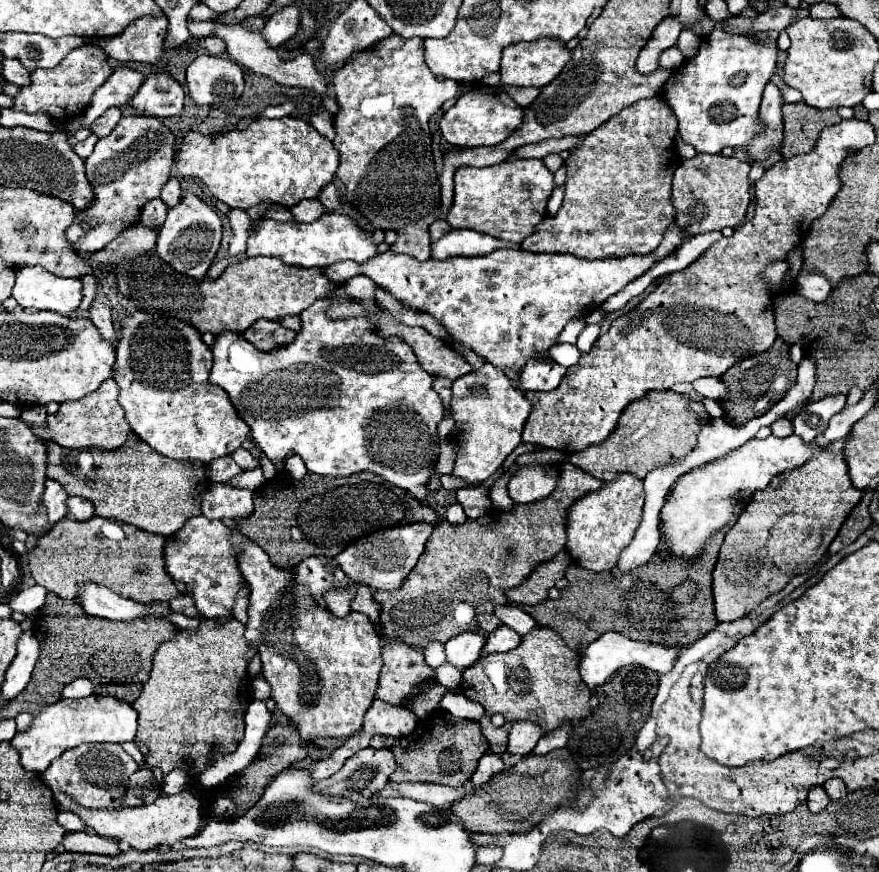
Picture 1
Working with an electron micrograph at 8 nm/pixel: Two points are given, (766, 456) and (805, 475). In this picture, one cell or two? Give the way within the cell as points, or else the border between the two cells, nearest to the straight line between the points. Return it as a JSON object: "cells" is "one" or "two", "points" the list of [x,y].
{"cells":"two","points":[[742,507],[750,501],[750,498],[756,492],[765,490],[778,474],[783,474],[803,466],[814,457],[814,454],[820,448]]}

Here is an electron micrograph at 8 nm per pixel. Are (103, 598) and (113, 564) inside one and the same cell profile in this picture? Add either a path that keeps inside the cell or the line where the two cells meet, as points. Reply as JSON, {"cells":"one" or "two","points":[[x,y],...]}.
{"cells":"two","points":[[77,599],[81,585],[86,582],[93,582],[94,584],[106,586],[106,588],[113,590],[124,598],[144,602]]}

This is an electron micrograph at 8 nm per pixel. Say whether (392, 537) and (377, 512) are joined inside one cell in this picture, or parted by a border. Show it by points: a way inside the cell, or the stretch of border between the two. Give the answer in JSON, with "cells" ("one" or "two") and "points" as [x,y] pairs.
{"cells":"two","points":[[335,558],[342,550],[353,544],[353,541],[386,528],[395,528],[399,525],[415,524],[418,522],[427,522],[434,526]]}

